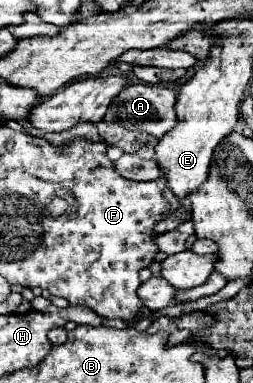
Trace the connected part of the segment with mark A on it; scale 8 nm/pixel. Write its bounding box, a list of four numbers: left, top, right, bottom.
[104,84,178,138]

